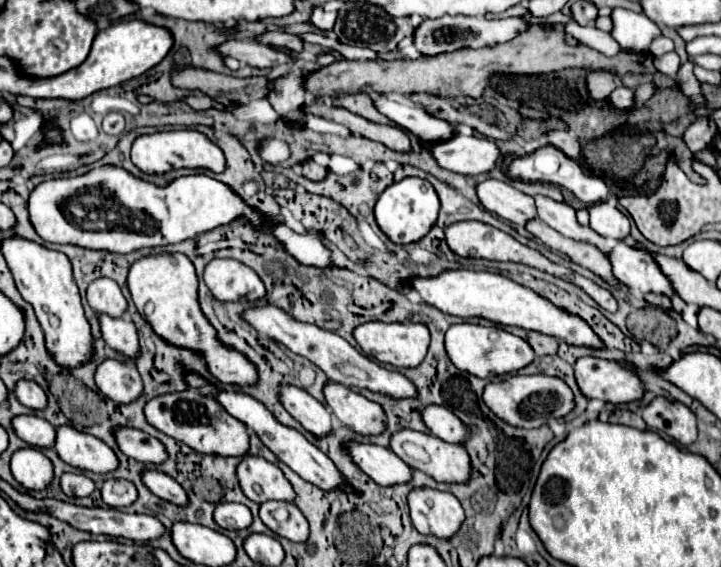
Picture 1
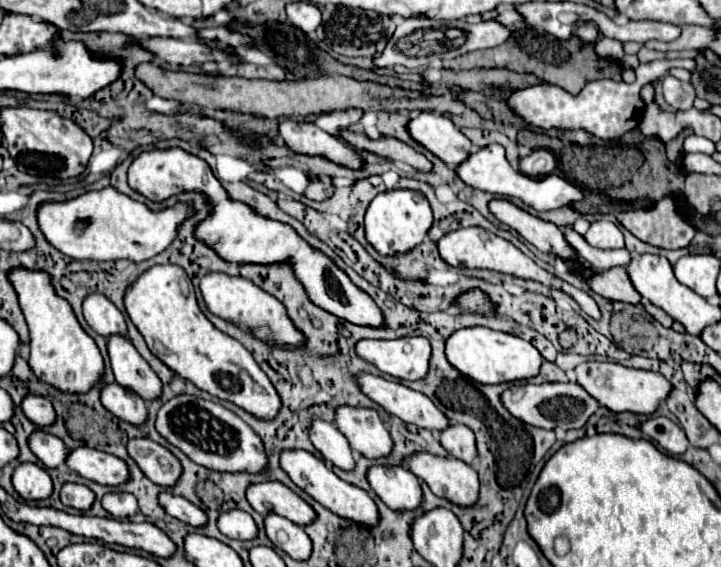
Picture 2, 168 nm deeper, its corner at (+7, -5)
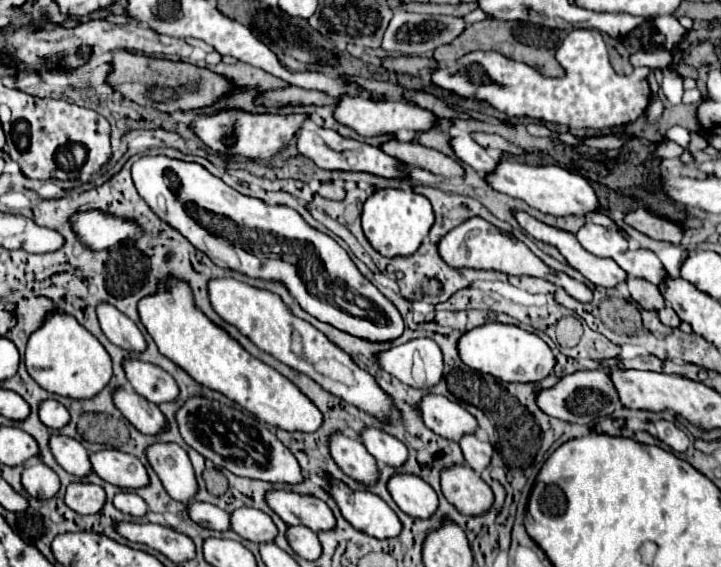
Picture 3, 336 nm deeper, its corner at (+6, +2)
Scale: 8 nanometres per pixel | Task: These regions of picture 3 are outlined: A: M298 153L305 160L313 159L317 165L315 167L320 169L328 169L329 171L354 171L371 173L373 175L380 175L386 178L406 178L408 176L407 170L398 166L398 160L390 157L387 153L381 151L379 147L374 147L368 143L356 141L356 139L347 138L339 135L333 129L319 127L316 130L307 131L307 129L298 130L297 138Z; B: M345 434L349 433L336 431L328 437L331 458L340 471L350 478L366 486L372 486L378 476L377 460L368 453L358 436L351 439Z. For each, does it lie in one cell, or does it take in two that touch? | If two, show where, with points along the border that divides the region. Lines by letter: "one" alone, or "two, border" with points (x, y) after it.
A: one
B: one

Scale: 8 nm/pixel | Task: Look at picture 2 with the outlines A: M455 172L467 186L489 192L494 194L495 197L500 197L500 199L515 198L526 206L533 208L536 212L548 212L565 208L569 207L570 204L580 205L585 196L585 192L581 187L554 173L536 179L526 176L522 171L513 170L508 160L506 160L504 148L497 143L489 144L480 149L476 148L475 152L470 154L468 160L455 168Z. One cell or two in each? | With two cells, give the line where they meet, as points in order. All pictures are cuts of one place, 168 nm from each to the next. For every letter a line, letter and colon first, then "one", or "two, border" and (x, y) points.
A: one

